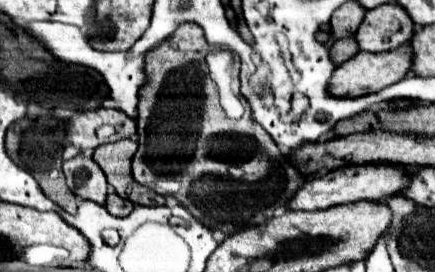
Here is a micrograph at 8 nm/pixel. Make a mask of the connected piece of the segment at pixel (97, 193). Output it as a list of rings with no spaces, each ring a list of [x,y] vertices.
[[[76,155],[74,159],[66,161],[62,169],[66,175],[68,187],[76,197],[94,201],[98,205],[106,203],[106,189],[108,189],[106,177],[90,157]]]

